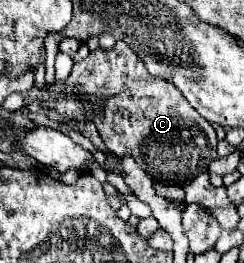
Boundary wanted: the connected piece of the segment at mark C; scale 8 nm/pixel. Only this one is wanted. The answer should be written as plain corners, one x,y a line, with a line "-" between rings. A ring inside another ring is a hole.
119,40
111,50
97,48
97,52
91,52
85,60
73,64
69,78
65,82
59,80
53,88
69,90
69,84
77,84
75,88
83,92
83,98
105,104
105,112
95,120
105,146
119,158
131,156
155,182
183,186
183,182
191,182
197,174
207,172
209,164
217,158
217,136
213,126
191,108
185,96
171,82
151,76
143,60
139,60
139,56
123,40

